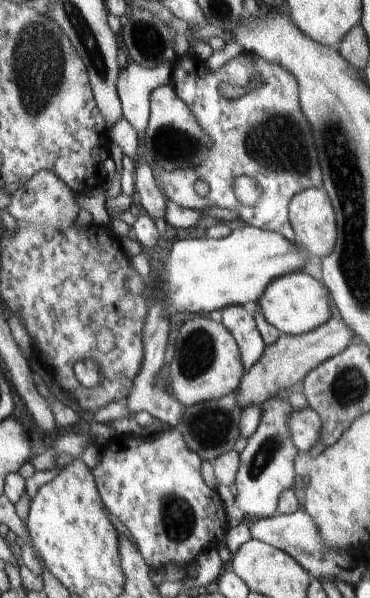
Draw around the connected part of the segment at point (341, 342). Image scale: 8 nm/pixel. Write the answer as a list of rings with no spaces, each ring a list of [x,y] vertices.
[[[337,314],[332,315],[327,323],[309,333],[300,336],[280,335],[274,344],[265,347],[261,359],[249,371],[245,371],[240,386],[234,391],[237,393],[241,411],[252,403],[264,404],[278,390],[289,389],[296,383],[300,383],[319,364],[335,357],[349,347],[354,336],[352,329],[345,325]]]

